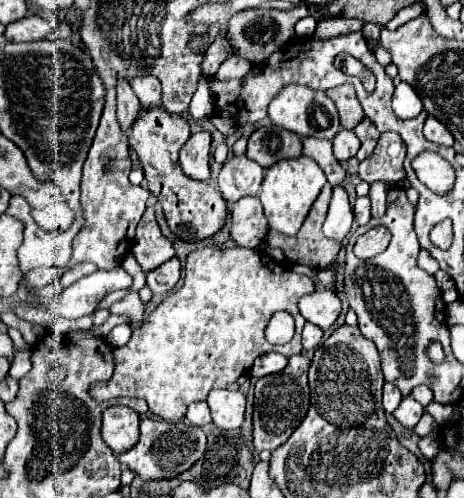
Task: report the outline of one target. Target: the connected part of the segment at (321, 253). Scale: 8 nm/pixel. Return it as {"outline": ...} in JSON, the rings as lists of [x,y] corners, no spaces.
{"outline":[[[325,184],[319,198],[311,206],[311,212],[305,218],[299,234],[287,238],[275,230],[269,230],[267,244],[281,248],[291,262],[307,264],[311,268],[327,268],[341,250],[339,242],[325,238],[325,234],[321,232],[329,200],[331,200],[331,184]]]}

